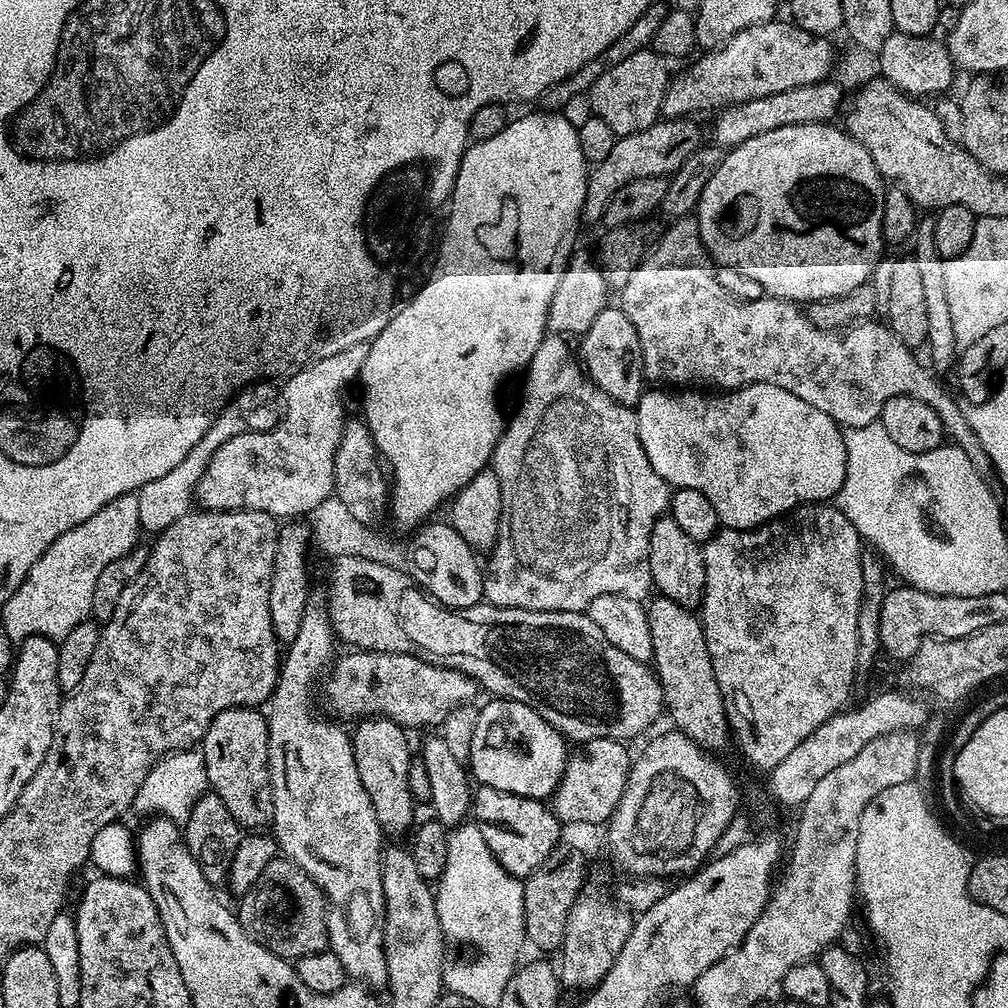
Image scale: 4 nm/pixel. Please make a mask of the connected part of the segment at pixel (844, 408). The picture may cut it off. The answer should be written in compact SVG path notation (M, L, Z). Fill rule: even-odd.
M645 259L643 264L638 265L634 274L630 274L626 286L618 292L619 307L634 330L638 330L644 375L649 381L669 380L672 386L717 384L715 387L720 390L737 389L752 383L773 383L810 402L845 429L877 423L890 398L918 398L936 411L944 424L945 433L951 439L952 436L956 439L953 440L955 447L961 448L966 458L970 458L976 472L984 474L992 468L992 459L986 454L969 413L967 416L956 405L957 397L952 397L935 380L937 377L916 361L917 353L907 348L892 333L887 323L860 322L849 327L843 335L839 332L824 332L814 326L811 315L804 313L803 316L800 313L803 311L793 301L775 298L731 300L727 290L712 277L710 269L699 268L696 264L675 264L672 260L652 259Z

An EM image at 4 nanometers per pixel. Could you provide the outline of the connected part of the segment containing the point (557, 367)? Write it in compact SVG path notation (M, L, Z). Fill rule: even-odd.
M545 335L523 377L524 397L521 398L516 413L507 421L490 461L491 471L495 472L498 478L498 486L502 486L502 514L496 544L490 550L489 556L492 557L489 558L488 564L486 560L483 599L499 608L521 608L535 612L584 612L590 602L594 602L594 598L602 598L602 594L618 594L644 602L649 599L648 592L653 591L650 574L650 530L654 530L654 522L669 511L670 485L650 464L650 458L647 457L639 438L635 411L629 405L611 400L586 375L585 369L572 361L572 352L568 349L567 342L569 341L563 335Z

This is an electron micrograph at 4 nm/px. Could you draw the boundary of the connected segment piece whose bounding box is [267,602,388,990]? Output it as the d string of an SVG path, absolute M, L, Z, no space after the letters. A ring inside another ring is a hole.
M316 602L309 603L302 618L302 630L298 630L298 638L294 638L294 642L287 645L283 653L280 677L270 700L272 716L270 712L267 717L268 773L274 794L270 832L276 837L277 849L305 871L324 891L328 915L328 948L336 955L338 962L342 962L345 973L353 981L377 990L376 988L383 989L388 982L380 865L380 857L386 847L386 836L374 814L370 794L366 794L366 786L362 786L362 778L358 778L349 729L344 729L347 727L335 719L323 720L312 705L312 687L315 686L316 679L318 684L321 677L333 667L337 655L336 644L338 645L338 637L332 630L332 619L328 617L327 607L320 605L319 608Z

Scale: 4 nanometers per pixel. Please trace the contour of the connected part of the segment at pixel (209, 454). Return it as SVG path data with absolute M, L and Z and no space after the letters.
M234 406L223 408L214 418L210 430L202 434L198 446L194 446L194 450L190 450L190 454L186 454L186 458L182 458L182 462L178 462L178 466L170 470L170 474L162 474L162 478L154 478L154 482L146 482L146 486L142 486L139 492L135 493L138 498L138 518L141 529L145 533L159 534L174 522L178 522L178 518L193 511L196 487L202 474L210 466L210 458L214 458L222 442L230 442L232 436L242 434L244 431L246 431L244 419L240 411Z

